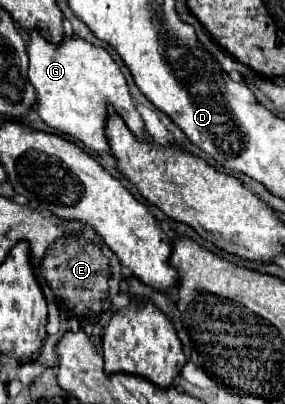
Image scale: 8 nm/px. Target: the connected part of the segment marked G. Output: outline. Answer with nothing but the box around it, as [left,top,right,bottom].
[28,31,148,155]

